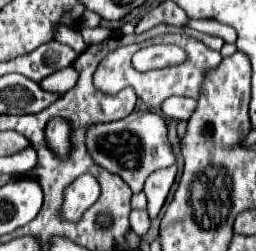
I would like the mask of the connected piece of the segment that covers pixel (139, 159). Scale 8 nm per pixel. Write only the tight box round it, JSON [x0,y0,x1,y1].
[87,110,175,192]

